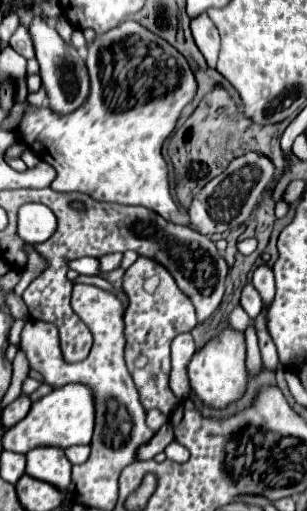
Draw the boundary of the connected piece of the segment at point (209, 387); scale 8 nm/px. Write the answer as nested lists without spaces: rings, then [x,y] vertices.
[[[230,328],[222,330],[212,340],[208,340],[200,350],[194,352],[188,364],[190,392],[194,392],[206,406],[214,410],[228,408],[232,402],[240,400],[246,392],[248,372],[244,368],[244,358],[246,358],[246,342],[242,332]]]

